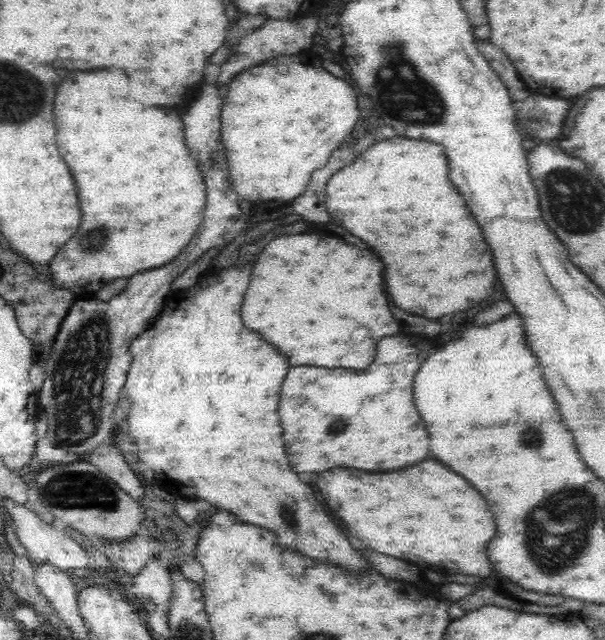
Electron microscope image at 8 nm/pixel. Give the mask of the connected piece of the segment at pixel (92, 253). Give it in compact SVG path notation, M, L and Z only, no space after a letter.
M91 69L91 71L73 71L69 77L65 77L65 81L59 85L57 89L57 99L55 99L55 123L57 123L57 147L63 155L63 159L67 161L75 183L79 187L79 199L81 199L81 207L83 207L83 223L77 231L77 235L57 253L55 259L51 259L51 269L53 269L53 279L55 279L56 287L71 290L75 295L91 295L97 293L97 289L117 277L129 277L135 271L141 269L149 269L153 265L165 265L167 261L171 261L175 255L181 253L183 247L187 247L187 243L191 241L191 237L197 233L201 221L203 221L203 213L205 213L205 181L199 175L197 163L195 159L189 155L187 147L185 147L185 139L183 139L183 123L179 113L171 111L165 113L163 109L157 107L149 107L149 105L141 105L135 103L135 99L131 99L129 95L129 77L119 71L119 69Z

